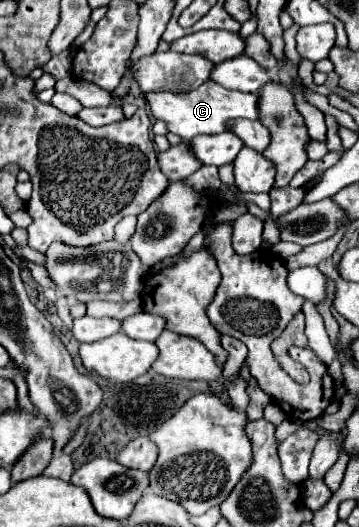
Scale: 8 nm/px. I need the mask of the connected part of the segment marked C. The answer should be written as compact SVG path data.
M212 81L202 83L198 89L190 93L170 93L170 91L158 91L158 93L142 93L144 103L150 107L156 121L164 121L170 133L180 135L182 139L192 139L196 135L214 135L226 131L226 121L236 117L248 117L258 119L258 97L254 93L242 93L242 91L228 91Z

